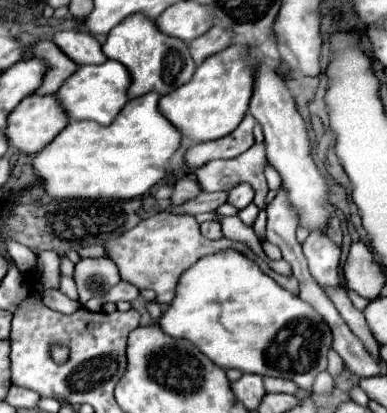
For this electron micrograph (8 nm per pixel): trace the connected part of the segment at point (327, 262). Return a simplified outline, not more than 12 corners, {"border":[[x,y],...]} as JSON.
{"border":[[324,233],[302,247],[320,287],[340,287],[340,247]]}

